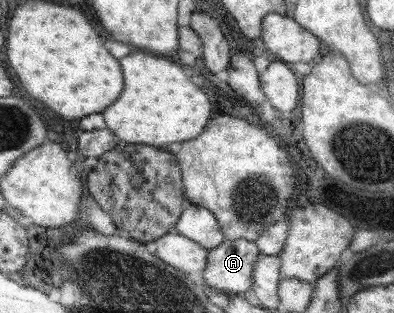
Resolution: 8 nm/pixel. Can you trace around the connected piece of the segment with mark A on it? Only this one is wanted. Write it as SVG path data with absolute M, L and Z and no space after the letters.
M227 240L215 249L208 250L207 265L205 270L199 277L199 281L203 282L213 289L219 289L227 294L245 293L254 287L254 265L261 256L259 247L254 241L247 240Z

